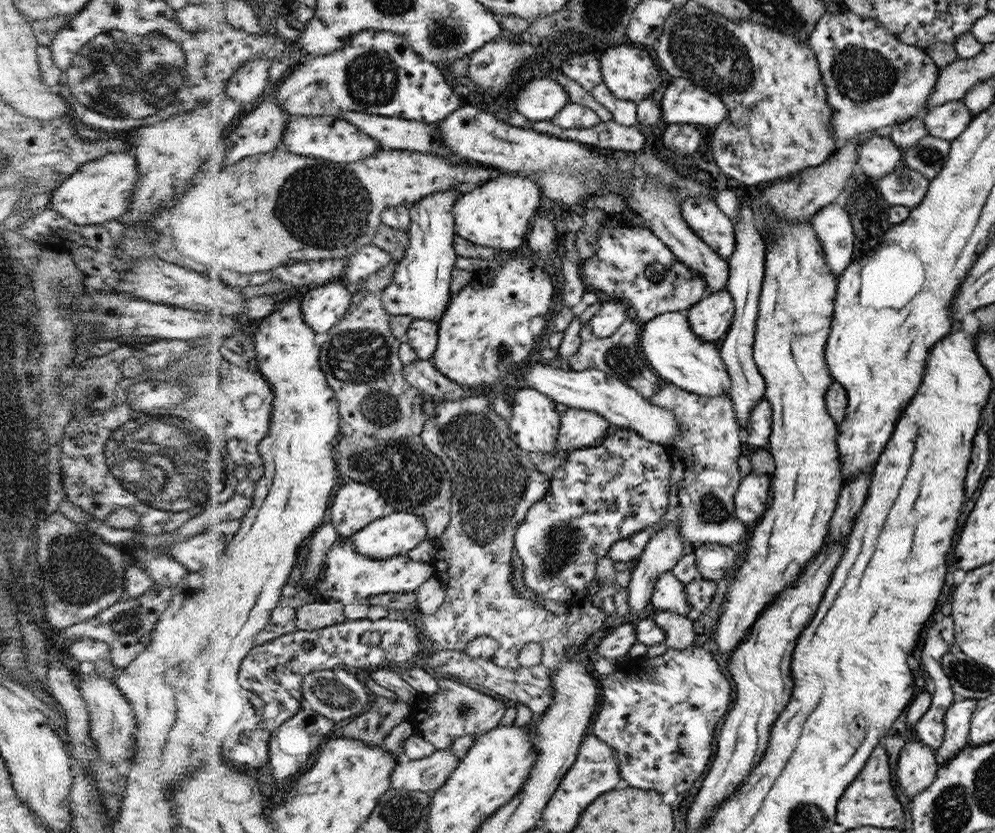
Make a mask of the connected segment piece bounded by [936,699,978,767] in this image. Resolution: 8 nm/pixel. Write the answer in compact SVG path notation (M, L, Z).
M959 699L946 709L944 742L936 749L940 767L968 745L970 720L976 705L975 700Z

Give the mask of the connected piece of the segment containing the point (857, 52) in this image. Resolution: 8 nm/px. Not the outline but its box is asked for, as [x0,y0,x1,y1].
[808,3,940,143]

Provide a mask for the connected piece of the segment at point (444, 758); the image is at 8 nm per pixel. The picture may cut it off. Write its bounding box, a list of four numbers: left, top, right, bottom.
[392,748,458,792]

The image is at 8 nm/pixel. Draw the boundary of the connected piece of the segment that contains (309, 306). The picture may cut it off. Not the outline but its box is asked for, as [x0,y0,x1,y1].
[302,280,354,334]

